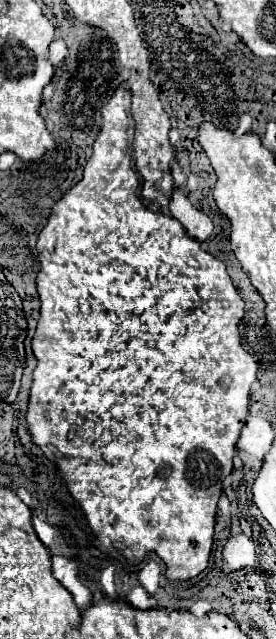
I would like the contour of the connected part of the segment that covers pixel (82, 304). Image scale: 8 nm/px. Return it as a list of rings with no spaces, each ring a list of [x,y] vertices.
[[[118,90],[112,100],[108,102],[108,106],[102,110],[102,130],[94,142],[94,152],[92,152],[92,158],[88,160],[86,168],[84,168],[84,178],[80,180],[80,184],[72,186],[68,190],[68,194],[56,202],[54,210],[52,210],[52,216],[46,224],[46,228],[40,232],[38,236],[38,252],[40,252],[40,264],[42,264],[42,270],[38,272],[38,294],[40,294],[40,302],[42,302],[42,308],[40,308],[40,318],[38,318],[38,326],[36,326],[36,334],[34,334],[34,340],[32,340],[32,348],[34,348],[34,356],[38,358],[38,366],[34,370],[34,384],[32,384],[32,392],[30,392],[30,402],[28,402],[28,412],[26,412],[26,420],[28,420],[28,432],[30,432],[30,438],[34,440],[36,446],[40,446],[40,450],[44,452],[44,456],[54,462],[56,470],[58,470],[58,476],[62,478],[62,482],[66,484],[70,496],[80,504],[82,512],[86,514],[88,518],[88,524],[94,532],[94,546],[104,550],[108,546],[112,546],[114,542],[120,544],[122,548],[128,550],[130,554],[130,564],[140,564],[144,560],[146,554],[154,552],[158,554],[164,564],[168,566],[166,570],[166,580],[170,582],[186,582],[186,580],[192,580],[194,576],[198,576],[200,572],[204,572],[208,568],[208,560],[210,560],[210,550],[212,550],[212,542],[214,542],[214,524],[216,524],[216,504],[218,504],[218,498],[220,498],[220,492],[222,492],[222,482],[226,480],[228,474],[232,474],[232,458],[234,458],[234,452],[236,452],[236,442],[238,442],[238,436],[240,436],[240,430],[244,426],[244,420],[248,416],[248,398],[250,398],[250,386],[254,384],[256,380],[256,360],[242,348],[240,344],[240,332],[238,332],[238,322],[242,320],[242,314],[244,314],[244,302],[238,294],[238,290],[234,288],[228,272],[226,272],[226,266],[224,262],[216,260],[212,254],[204,252],[200,242],[190,238],[186,234],[186,230],[182,228],[182,224],[176,220],[176,218],[170,218],[170,216],[164,216],[160,212],[154,212],[152,208],[146,208],[140,200],[140,194],[138,194],[138,176],[134,174],[132,166],[130,166],[130,156],[128,156],[128,114],[126,114],[126,102],[124,102],[124,92]]]

